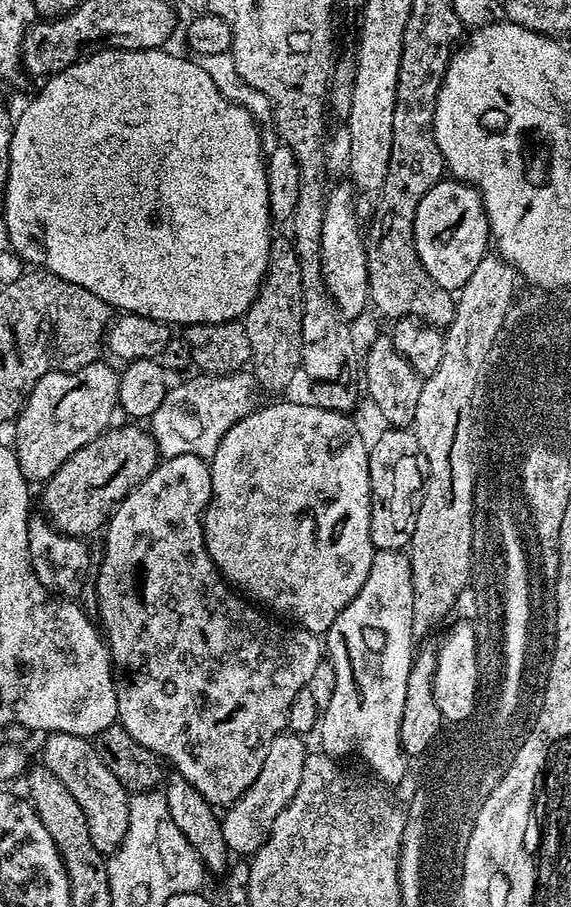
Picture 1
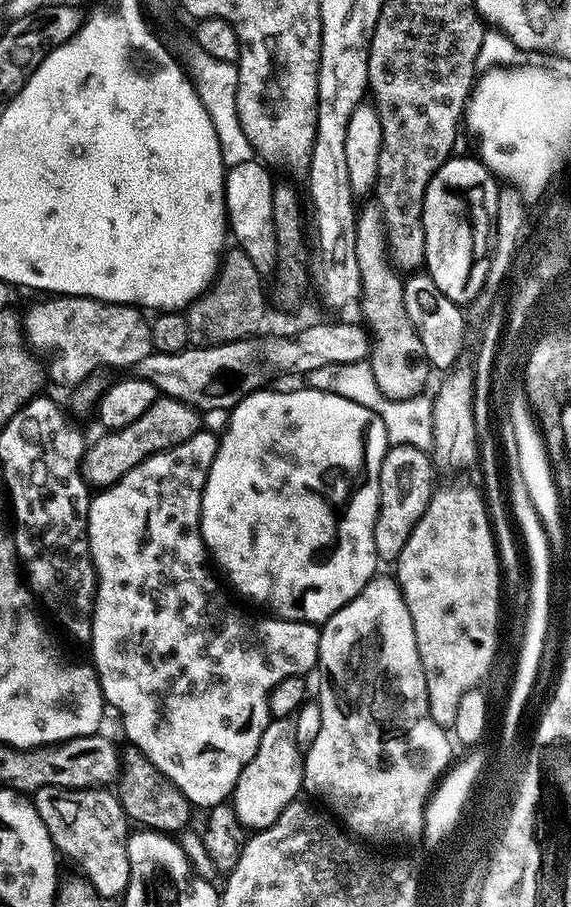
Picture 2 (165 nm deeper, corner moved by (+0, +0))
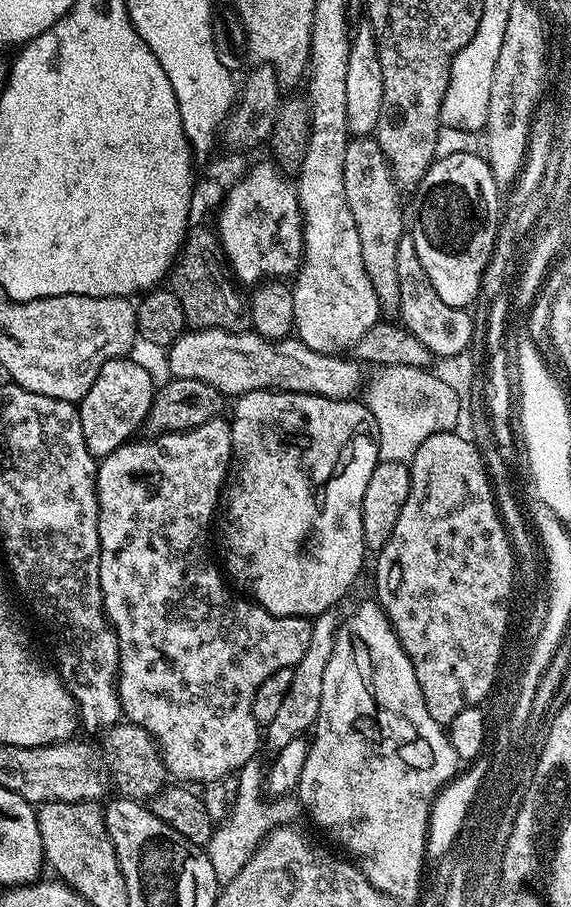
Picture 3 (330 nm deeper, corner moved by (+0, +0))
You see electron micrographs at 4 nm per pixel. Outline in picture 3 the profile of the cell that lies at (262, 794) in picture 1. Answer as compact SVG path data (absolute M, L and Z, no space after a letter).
M329 610L312 620L310 646L306 646L306 654L302 654L302 658L292 669L290 688L286 690L286 698L278 709L278 715L274 718L274 722L266 726L266 744L268 742L269 749L275 750L286 746L286 742L304 736L307 728L309 731L316 723L322 702L322 674L326 674L326 662L330 662L330 654L334 650L334 638L340 628L341 617L335 614L335 611Z

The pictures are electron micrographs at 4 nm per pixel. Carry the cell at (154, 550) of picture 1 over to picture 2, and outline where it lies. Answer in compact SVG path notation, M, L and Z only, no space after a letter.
M207 430L196 432L194 438L182 442L170 450L155 452L153 456L146 458L138 466L134 466L134 470L130 470L126 473L126 475L124 475L121 480L117 481L116 484L112 484L105 487L103 490L97 491L88 502L88 549L92 555L92 565L96 568L96 603L92 606L92 631L90 633L90 639L92 639L92 657L90 657L90 660L100 679L100 689L104 695L104 703L109 709L116 708L117 714L120 715L121 722L124 723L124 732L128 735L127 743L131 745L131 747L142 750L142 754L146 754L146 758L150 758L150 762L153 766L162 774L166 774L166 778L170 778L174 782L174 786L178 786L178 790L182 790L182 794L186 794L186 798L193 806L197 809L203 808L203 810L209 810L215 807L216 804L223 804L231 797L232 791L236 789L236 783L242 774L242 770L248 765L250 758L254 758L254 754L258 750L258 742L262 742L262 734L266 730L266 726L270 719L268 714L268 693L274 690L274 686L278 686L278 682L282 682L286 678L290 678L291 676L307 677L309 675L308 671L310 671L311 668L315 669L317 667L320 658L320 628L317 627L317 625L308 624L304 620L282 620L279 618L255 620L254 617L247 616L238 605L232 604L231 598L220 589L219 582L212 577L213 569L211 567L208 569L207 566L204 565L204 560L206 561L206 549L204 546L204 539L200 533L202 494L204 493L204 487L206 486L208 471L214 462L214 458L218 454L219 445L220 441L215 431L213 433L207 432Z

